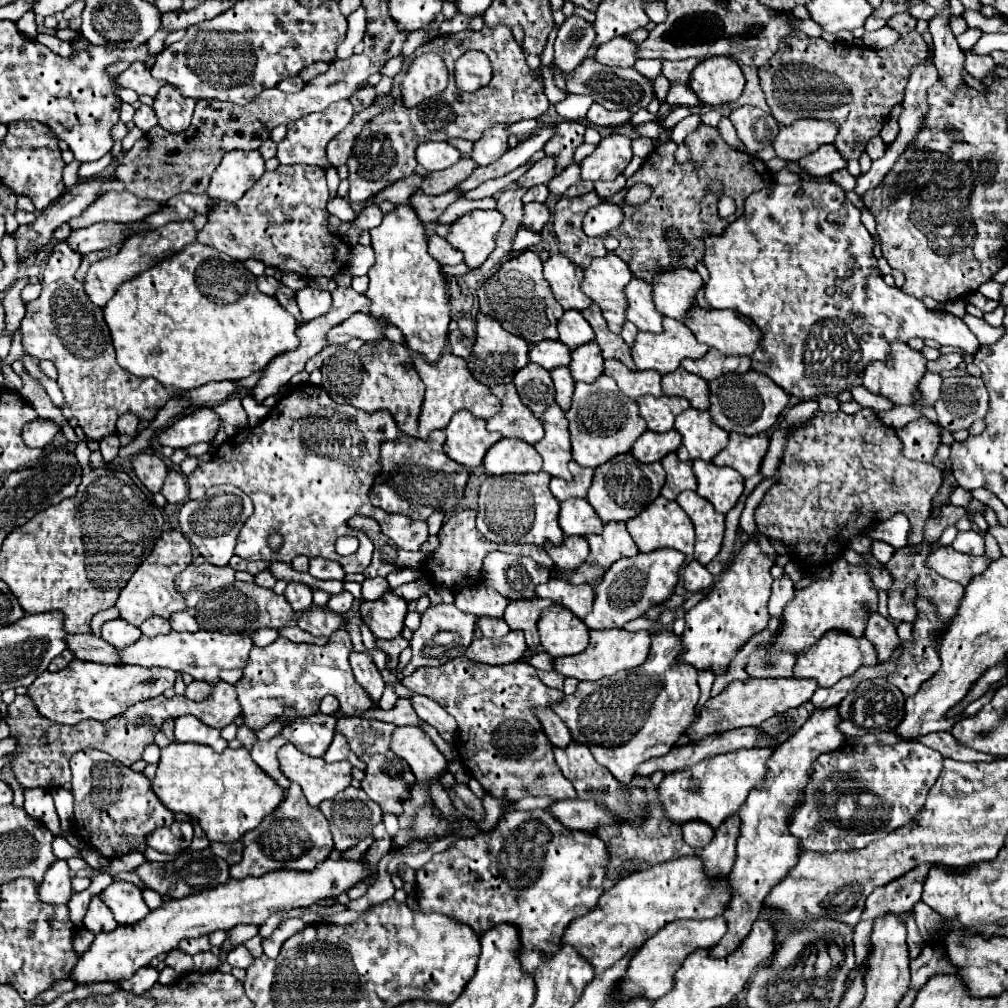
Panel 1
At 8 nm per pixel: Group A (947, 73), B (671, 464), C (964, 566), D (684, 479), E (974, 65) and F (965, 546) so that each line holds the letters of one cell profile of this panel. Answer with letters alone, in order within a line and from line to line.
A
B D
C
E
F

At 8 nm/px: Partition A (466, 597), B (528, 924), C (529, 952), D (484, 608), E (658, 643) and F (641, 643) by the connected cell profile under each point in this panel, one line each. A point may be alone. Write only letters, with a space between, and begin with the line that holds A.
A D
B C
E
F

